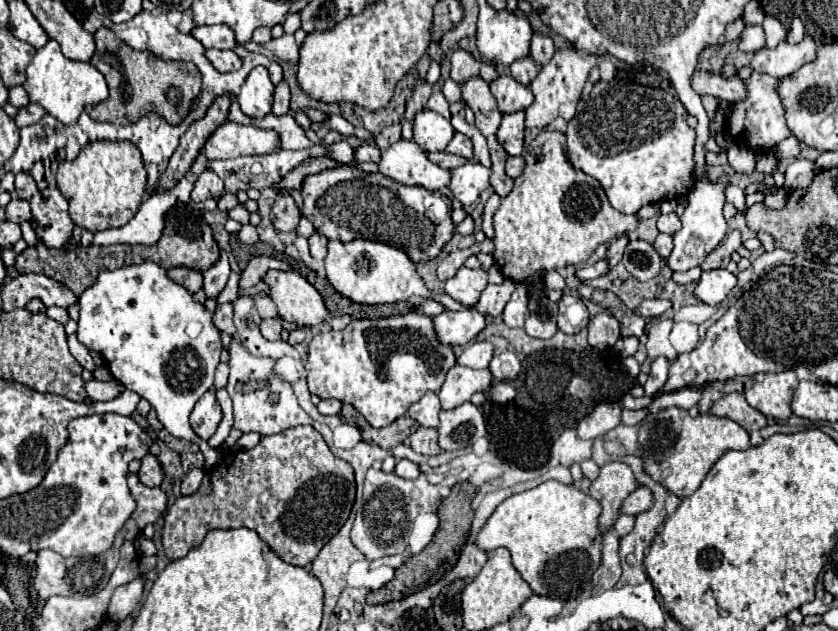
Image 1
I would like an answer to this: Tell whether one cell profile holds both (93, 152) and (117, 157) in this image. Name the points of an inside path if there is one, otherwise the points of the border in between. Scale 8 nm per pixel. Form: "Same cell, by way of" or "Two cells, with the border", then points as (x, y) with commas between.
Same cell, by way of (106, 150)

